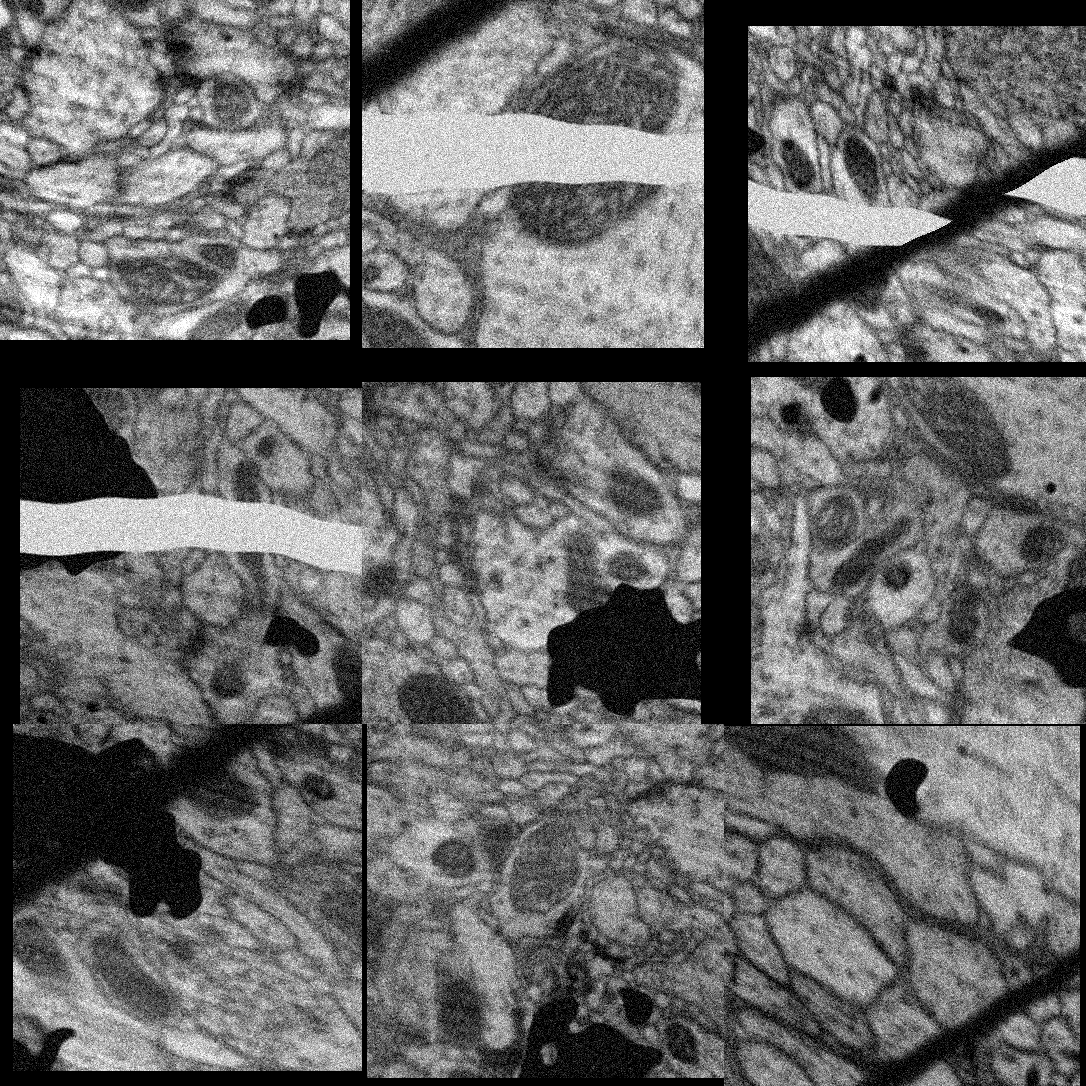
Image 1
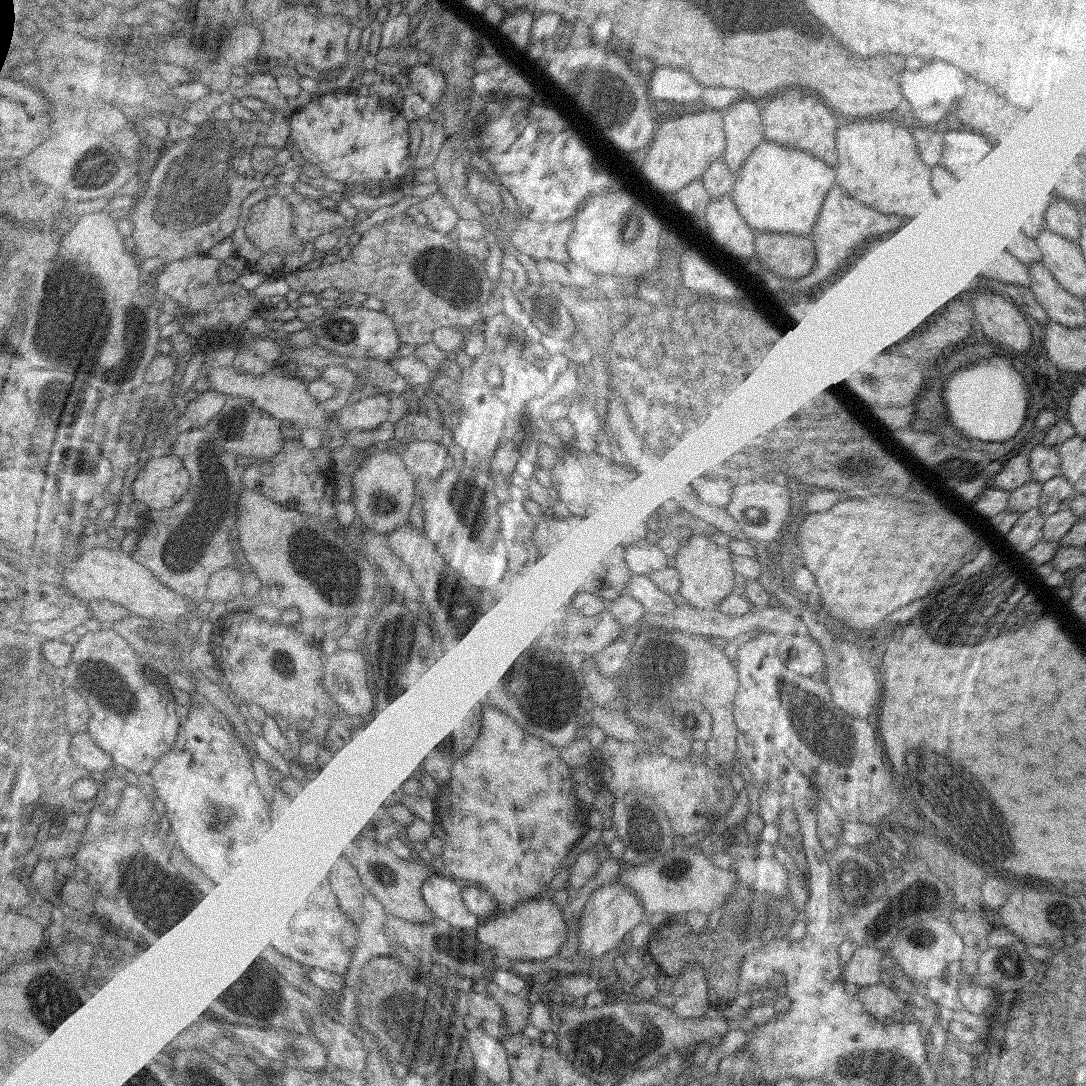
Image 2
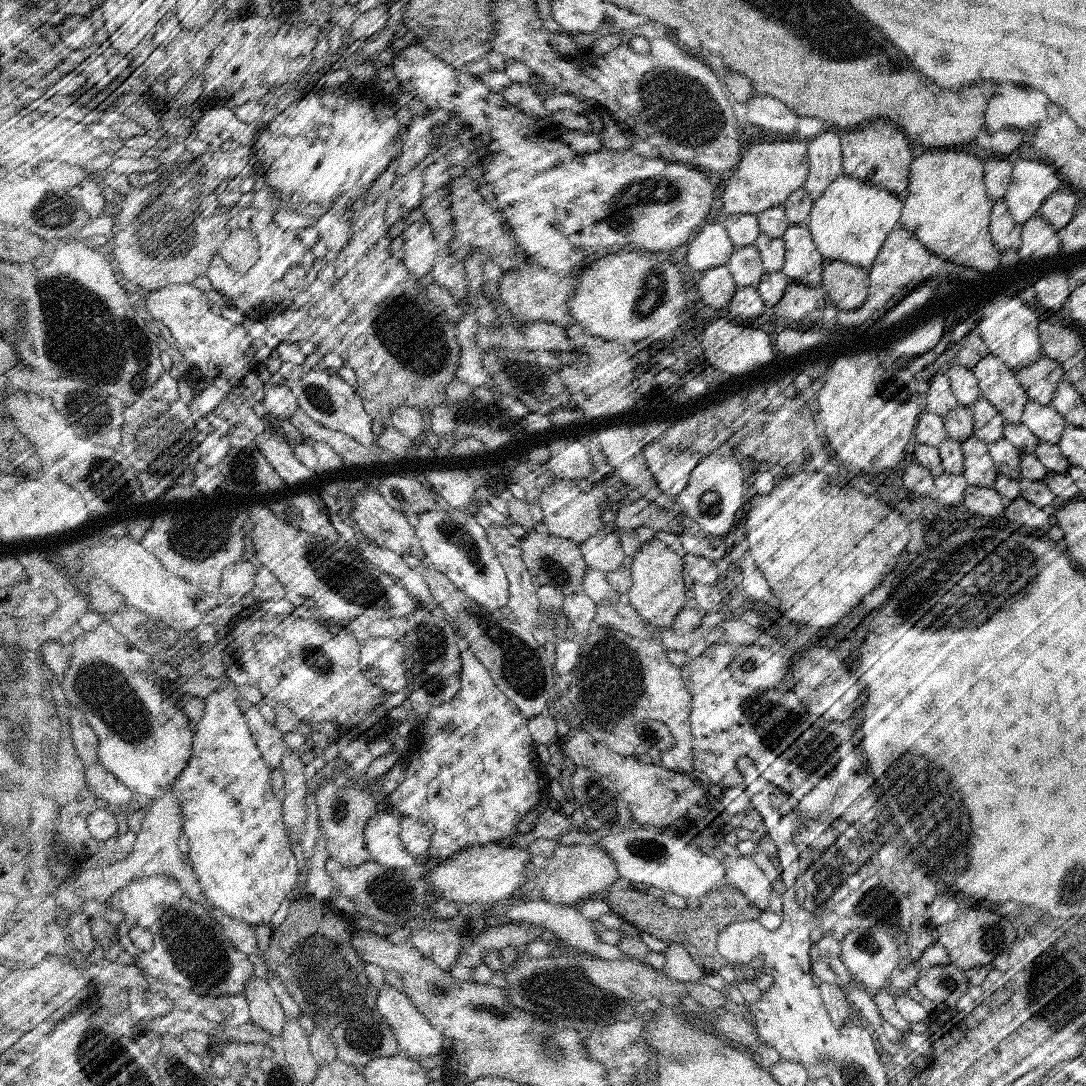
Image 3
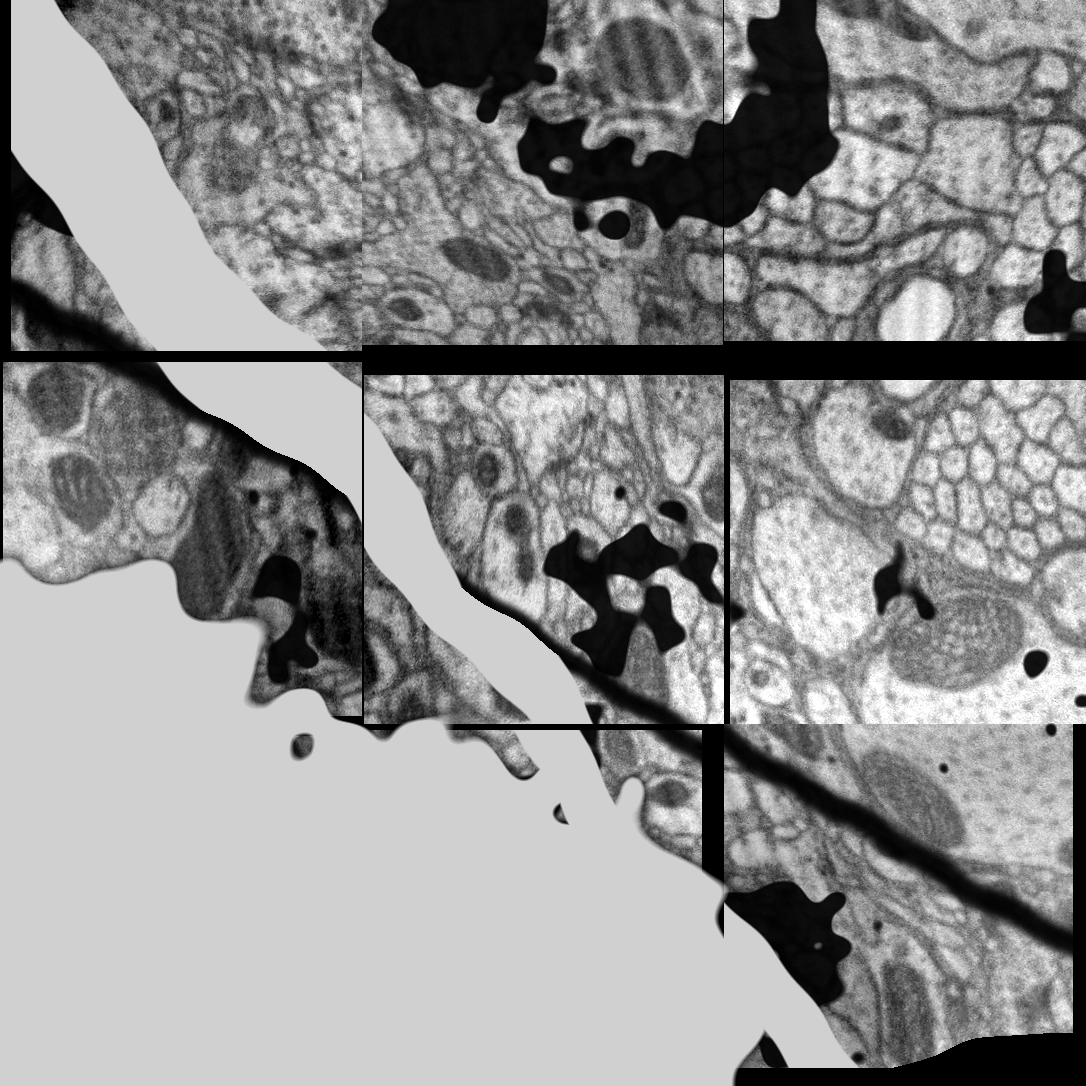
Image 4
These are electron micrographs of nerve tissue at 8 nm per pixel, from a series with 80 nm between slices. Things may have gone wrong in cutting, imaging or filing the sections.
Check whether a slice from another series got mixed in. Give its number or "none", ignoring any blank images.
none

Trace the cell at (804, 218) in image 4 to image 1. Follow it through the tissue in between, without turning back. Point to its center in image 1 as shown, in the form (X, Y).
(763, 952)

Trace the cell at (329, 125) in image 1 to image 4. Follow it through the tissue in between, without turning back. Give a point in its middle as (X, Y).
(779, 807)

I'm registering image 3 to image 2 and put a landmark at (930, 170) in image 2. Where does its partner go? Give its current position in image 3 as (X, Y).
(995, 204)

